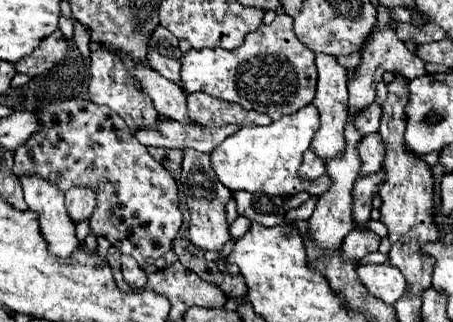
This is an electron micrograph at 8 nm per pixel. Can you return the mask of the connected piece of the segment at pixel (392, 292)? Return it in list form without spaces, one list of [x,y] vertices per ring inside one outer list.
[[[390,263],[360,265],[356,271],[358,271],[358,279],[366,287],[366,291],[372,297],[382,299],[388,305],[396,303],[396,299],[400,299],[406,289],[406,281],[404,281],[402,273],[396,267],[392,267]]]

